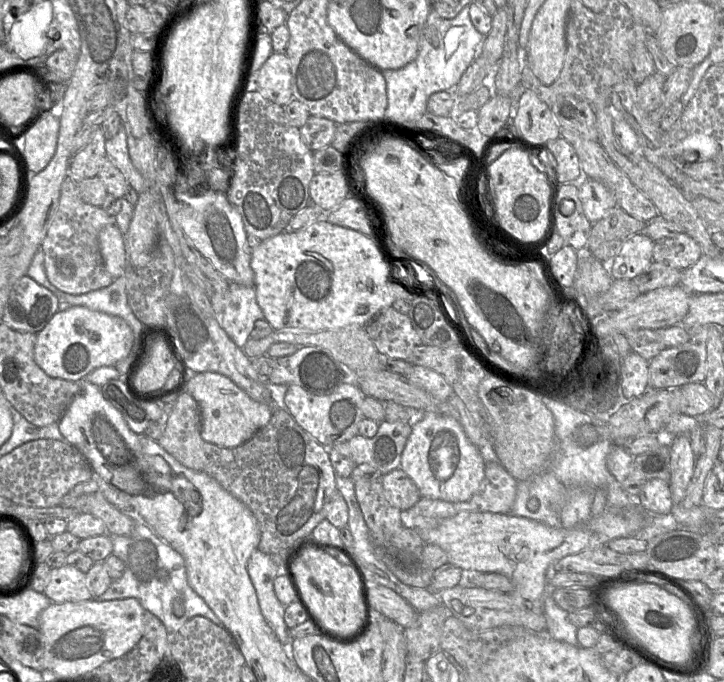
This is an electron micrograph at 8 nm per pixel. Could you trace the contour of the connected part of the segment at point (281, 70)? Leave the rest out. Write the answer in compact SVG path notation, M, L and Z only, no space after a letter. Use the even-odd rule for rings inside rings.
M271 54L258 71L255 90L280 106L293 100L290 61L286 54Z

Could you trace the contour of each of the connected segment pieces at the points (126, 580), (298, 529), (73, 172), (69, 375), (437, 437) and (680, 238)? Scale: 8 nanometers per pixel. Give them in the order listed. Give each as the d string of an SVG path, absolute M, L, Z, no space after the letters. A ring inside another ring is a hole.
M135 521L129 535L110 535L113 543L113 555L125 564L123 575L113 580L109 588L98 598L99 601L125 598L137 599L146 611L151 612L166 627L169 633L177 632L189 619L203 616L214 624L223 627L222 621L206 602L190 587L183 557L168 543L162 540L145 521ZM178 596L184 597L185 613L182 617L173 614L172 603Z
M184 391L158 443L185 467L215 479L251 510L260 528L257 549L268 555L288 551L304 537L310 541L315 527L326 518L327 504L338 493L328 449L303 430L287 410L274 409L267 425L251 439L238 447L224 448L201 437L198 403Z
M98 128L89 143L72 157L69 176L77 183L96 177L106 159L106 139L102 128Z
M72 306L66 311L57 311L36 334L34 360L50 377L83 381L99 367L115 366L130 354L132 347L133 332L122 318L82 306Z
M425 413L422 420L412 426L411 434L402 452L400 469L415 483L421 498L447 502L465 502L480 491L485 478L486 463L477 448L468 440L459 422L442 413Z
M685 232L654 241L653 261L678 270L693 266L702 255L700 245Z

